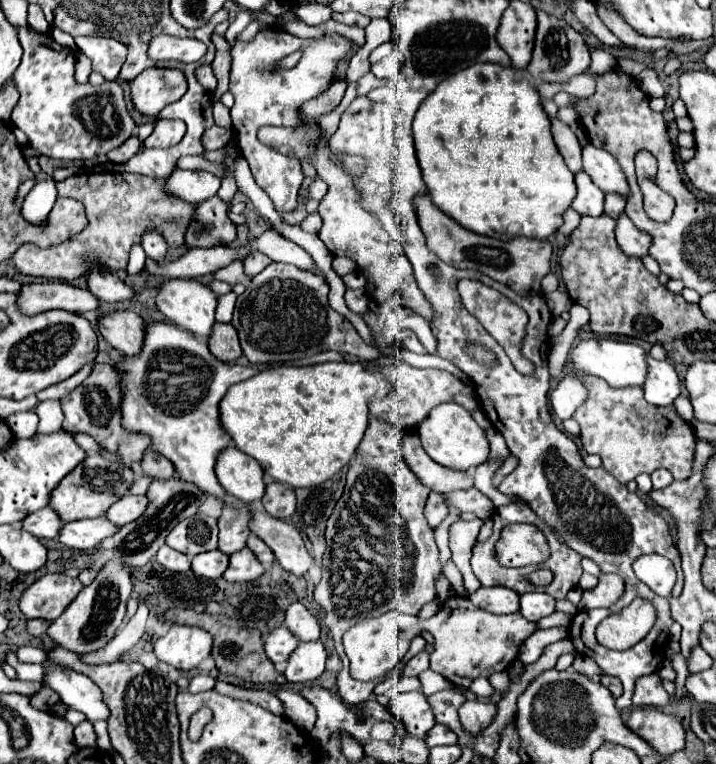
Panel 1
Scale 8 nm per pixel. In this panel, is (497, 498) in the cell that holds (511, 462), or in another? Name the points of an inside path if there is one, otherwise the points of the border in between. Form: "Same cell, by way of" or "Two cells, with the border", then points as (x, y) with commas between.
Two cells, with the border (498, 488), (495, 488), (495, 486), (493, 486), (493, 477), (495, 476), (499, 467), (503, 464), (503, 461)

